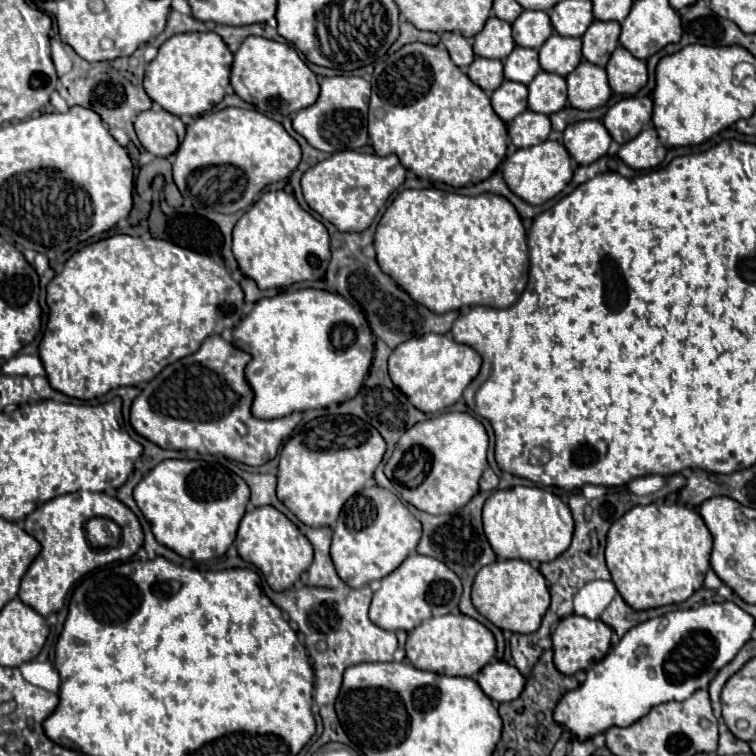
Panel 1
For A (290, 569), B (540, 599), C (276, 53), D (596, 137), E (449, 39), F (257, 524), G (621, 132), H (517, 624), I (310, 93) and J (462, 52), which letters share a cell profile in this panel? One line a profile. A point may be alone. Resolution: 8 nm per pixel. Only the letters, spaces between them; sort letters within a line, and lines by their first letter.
A F
B H
C I
D
E J
G

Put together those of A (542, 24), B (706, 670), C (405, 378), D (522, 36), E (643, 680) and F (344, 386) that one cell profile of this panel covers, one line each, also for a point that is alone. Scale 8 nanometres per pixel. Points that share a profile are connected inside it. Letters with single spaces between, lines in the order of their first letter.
A D
B E
C
F

